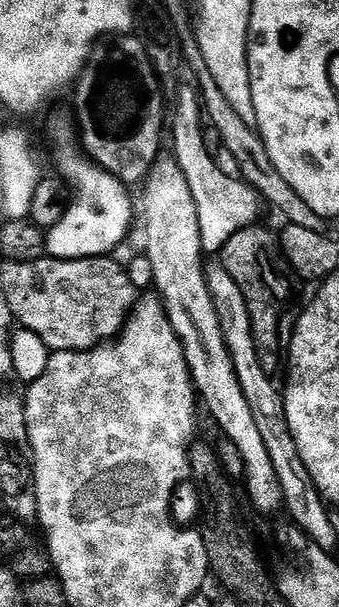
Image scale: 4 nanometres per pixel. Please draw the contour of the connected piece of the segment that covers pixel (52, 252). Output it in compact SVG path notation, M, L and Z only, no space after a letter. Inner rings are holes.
M122 181L119 185L104 185L100 193L92 189L92 197L84 197L80 205L72 201L61 221L47 230L48 256L77 261L111 254L115 245L123 243L132 225L132 197L128 193L129 186Z

